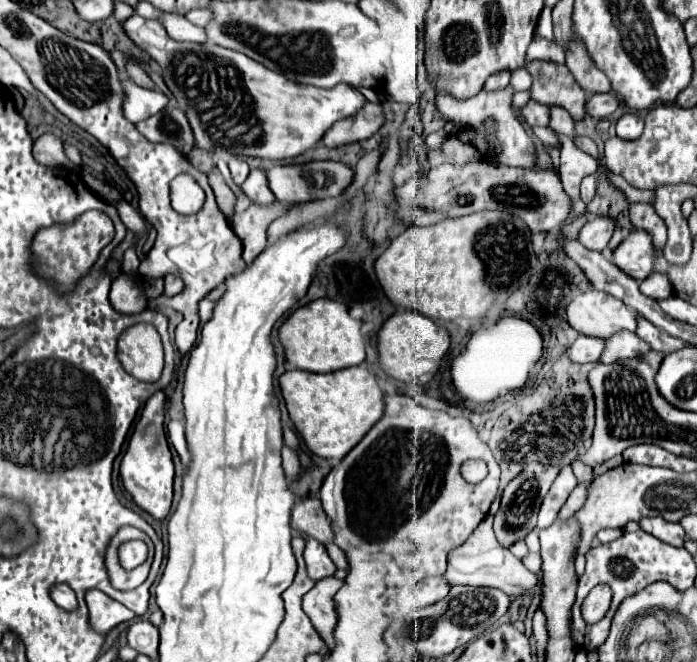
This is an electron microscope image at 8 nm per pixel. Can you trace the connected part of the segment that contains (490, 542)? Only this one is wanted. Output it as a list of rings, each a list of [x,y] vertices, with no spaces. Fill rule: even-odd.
[[[489,515],[487,519],[481,521],[481,525],[469,535],[469,539],[453,549],[447,557],[449,565],[445,571],[445,581],[453,587],[453,585],[473,585],[473,587],[495,587],[505,591],[507,595],[521,595],[529,589],[533,589],[537,585],[537,575],[531,573],[521,559],[517,559],[515,555],[509,553],[509,549],[505,549],[503,545],[499,545],[499,541],[495,539],[493,533],[493,515]]]

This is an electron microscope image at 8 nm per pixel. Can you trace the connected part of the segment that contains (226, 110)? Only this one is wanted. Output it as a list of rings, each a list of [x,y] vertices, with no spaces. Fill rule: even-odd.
[[[133,15],[123,27],[137,47],[145,49],[161,65],[169,91],[191,123],[197,147],[209,153],[219,145],[245,157],[291,159],[315,147],[335,121],[355,115],[365,103],[365,97],[345,83],[333,89],[317,89],[293,83],[231,49],[213,43],[183,45],[173,41],[157,19]]]

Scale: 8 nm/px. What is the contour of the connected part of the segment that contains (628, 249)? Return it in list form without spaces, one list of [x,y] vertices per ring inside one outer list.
[[[635,229],[613,253],[613,263],[621,267],[633,279],[645,279],[655,269],[657,249],[653,245],[653,237],[647,231]]]

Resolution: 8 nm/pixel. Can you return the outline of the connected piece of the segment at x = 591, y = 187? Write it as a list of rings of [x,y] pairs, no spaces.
[[[587,175],[583,181],[581,181],[581,201],[583,203],[589,203],[595,195],[595,175]]]

